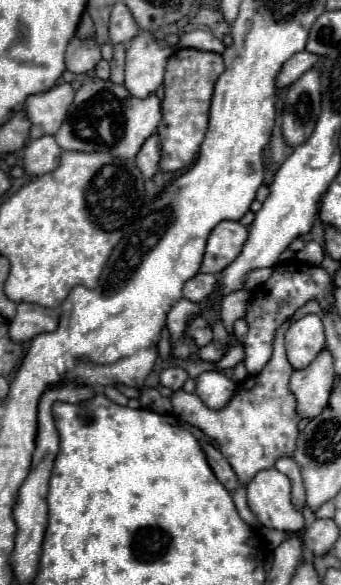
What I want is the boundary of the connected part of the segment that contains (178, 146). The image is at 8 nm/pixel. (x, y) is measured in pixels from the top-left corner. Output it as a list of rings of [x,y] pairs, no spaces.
[[[179,49],[175,51],[165,69],[165,97],[163,97],[163,119],[157,127],[161,137],[161,167],[165,171],[177,171],[189,165],[207,131],[209,103],[213,95],[213,85],[223,73],[223,57],[219,53],[199,51],[199,49]]]

